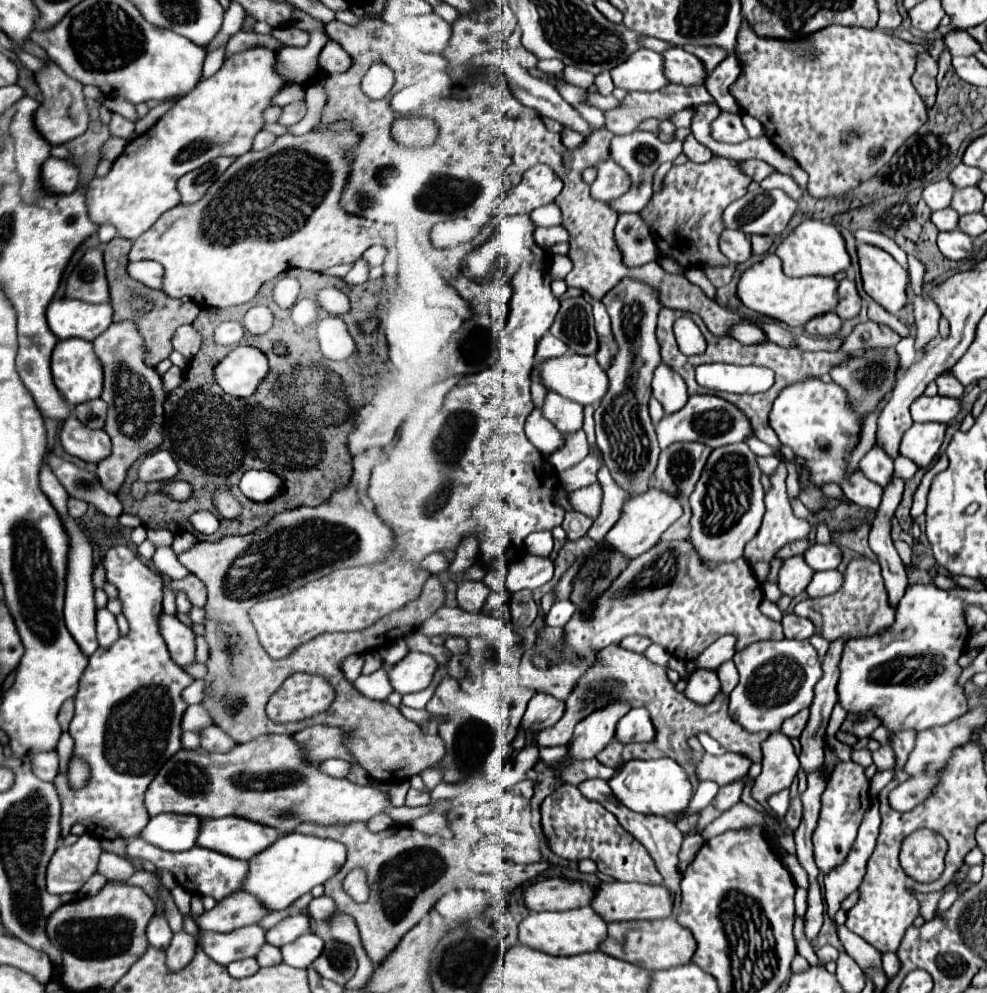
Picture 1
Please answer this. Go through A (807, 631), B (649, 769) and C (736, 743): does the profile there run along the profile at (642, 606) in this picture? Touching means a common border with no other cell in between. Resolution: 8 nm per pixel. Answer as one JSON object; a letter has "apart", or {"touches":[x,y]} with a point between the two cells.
{"A":{"touches":[782,629]},"B":"apart","C":{"touches":[604,648]}}

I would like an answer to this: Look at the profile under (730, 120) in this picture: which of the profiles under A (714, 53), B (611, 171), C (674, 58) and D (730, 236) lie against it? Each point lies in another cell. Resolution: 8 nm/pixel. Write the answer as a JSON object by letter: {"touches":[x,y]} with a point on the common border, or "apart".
{"A":"apart","B":"apart","C":"apart","D":"apart"}

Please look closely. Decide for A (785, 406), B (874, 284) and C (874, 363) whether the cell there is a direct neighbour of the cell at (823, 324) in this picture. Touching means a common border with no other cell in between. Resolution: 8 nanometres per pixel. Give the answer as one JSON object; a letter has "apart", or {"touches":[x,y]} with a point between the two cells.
{"A":"apart","B":"apart","C":"apart"}

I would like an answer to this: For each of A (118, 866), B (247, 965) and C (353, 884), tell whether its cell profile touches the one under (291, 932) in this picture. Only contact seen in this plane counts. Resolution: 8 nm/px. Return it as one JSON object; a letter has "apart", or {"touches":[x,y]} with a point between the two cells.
{"A":"apart","B":"apart","C":"apart"}

